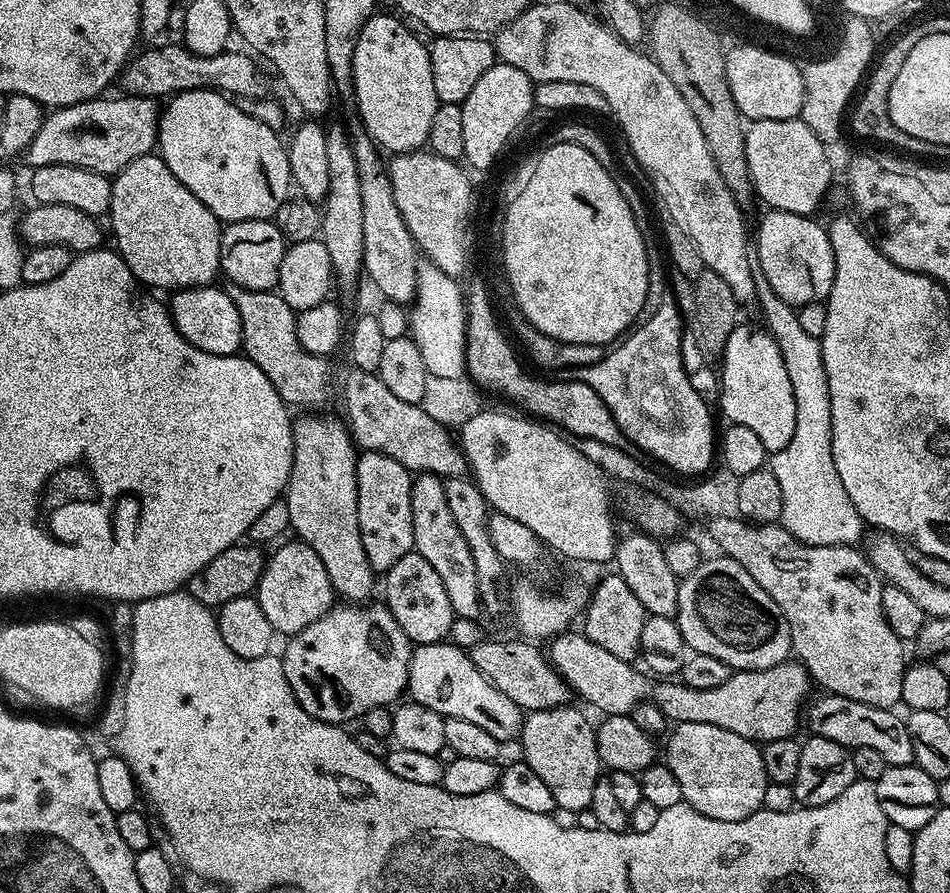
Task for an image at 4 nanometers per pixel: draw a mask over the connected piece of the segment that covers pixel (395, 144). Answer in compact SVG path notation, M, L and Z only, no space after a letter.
M374 14L366 26L362 26L358 46L354 46L354 105L360 111L360 123L385 153L407 154L427 145L438 103L434 94L434 74L430 70L429 45L423 44L403 19L380 15Z

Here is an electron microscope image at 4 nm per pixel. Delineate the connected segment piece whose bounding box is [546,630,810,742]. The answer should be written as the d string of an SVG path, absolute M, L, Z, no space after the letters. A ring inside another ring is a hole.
M576 630L553 635L548 646L546 655L551 660L556 673L568 683L569 689L575 695L577 692L586 703L593 704L604 716L627 716L638 705L651 701L658 706L658 710L662 710L662 714L669 722L676 724L706 722L706 726L722 726L722 730L730 730L730 734L738 734L753 742L767 742L786 738L795 733L796 723L799 720L801 723L802 709L809 699L810 677L808 669L792 658L785 660L783 664L778 666L770 666L766 670L733 671L726 678L726 682L722 682L722 686L714 686L714 690L694 690L687 688L683 682L676 678L660 678L655 681L657 684L652 684L653 677L647 671L641 670L639 667L636 669L635 663L622 658L614 658L614 654L602 650L602 646L594 646L594 642L590 642L590 638L586 638Z

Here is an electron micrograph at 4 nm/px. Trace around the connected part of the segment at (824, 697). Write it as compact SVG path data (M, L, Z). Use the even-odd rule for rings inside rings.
M820 694L820 697L814 700L806 708L806 724L808 720L809 728L807 731L811 735L830 738L849 750L857 746L871 746L873 750L878 750L878 754L882 754L882 758L886 758L890 766L913 763L914 742L910 742L907 723L901 717L899 720L895 711L866 706L862 702L831 694Z

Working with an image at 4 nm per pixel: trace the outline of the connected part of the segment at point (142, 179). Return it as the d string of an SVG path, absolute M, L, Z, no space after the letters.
M159 155L140 156L127 164L121 172L115 173L112 180L112 232L116 235L115 251L126 262L126 266L134 273L141 285L149 289L168 288L202 288L213 283L220 270L220 234L221 221L205 204L198 199L166 166Z

